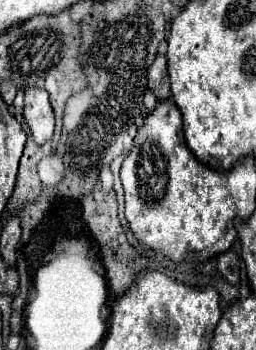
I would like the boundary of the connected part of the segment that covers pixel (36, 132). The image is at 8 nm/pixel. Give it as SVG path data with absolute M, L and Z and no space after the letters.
M36 87L26 89L24 119L38 145L50 141L54 133L54 111L48 101L48 93L44 89L36 89Z

